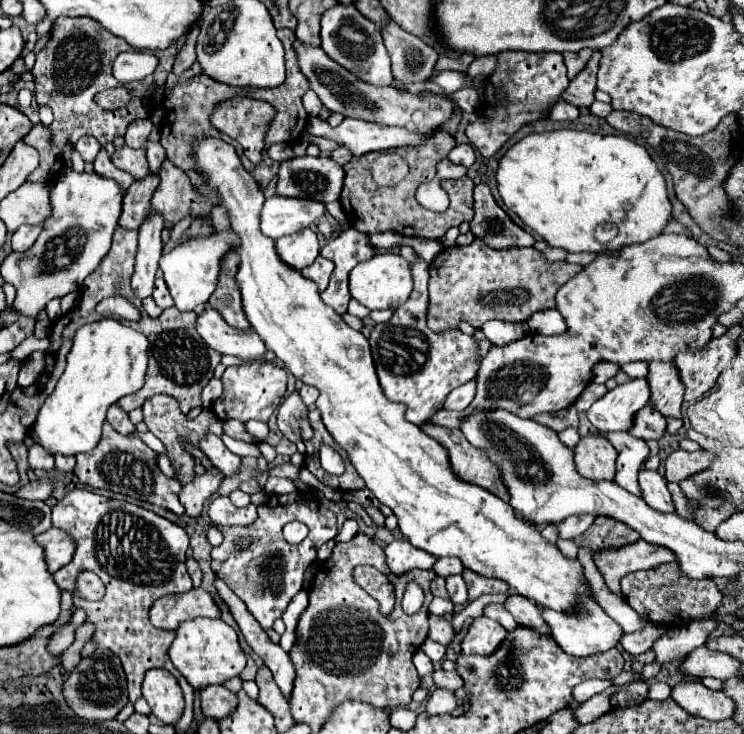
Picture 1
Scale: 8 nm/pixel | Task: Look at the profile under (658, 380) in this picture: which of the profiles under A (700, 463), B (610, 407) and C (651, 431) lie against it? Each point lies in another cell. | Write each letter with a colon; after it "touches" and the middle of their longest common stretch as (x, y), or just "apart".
A: apart
B: touches (648, 388)
C: touches (656, 410)

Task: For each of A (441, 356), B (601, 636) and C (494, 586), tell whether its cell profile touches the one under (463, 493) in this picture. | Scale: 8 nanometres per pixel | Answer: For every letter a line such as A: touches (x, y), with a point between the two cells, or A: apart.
A: touches (383, 391)
B: touches (568, 612)
C: touches (490, 577)

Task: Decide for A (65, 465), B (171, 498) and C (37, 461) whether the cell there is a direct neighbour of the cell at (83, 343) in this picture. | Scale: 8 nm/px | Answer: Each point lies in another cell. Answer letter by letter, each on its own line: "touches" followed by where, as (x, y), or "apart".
A: touches (63, 454)
B: touches (97, 444)
C: touches (43, 448)

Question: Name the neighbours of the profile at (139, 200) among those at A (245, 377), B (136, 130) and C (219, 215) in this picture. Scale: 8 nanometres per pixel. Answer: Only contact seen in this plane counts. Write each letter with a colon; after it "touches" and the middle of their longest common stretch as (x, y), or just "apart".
A: apart
B: apart
C: apart

